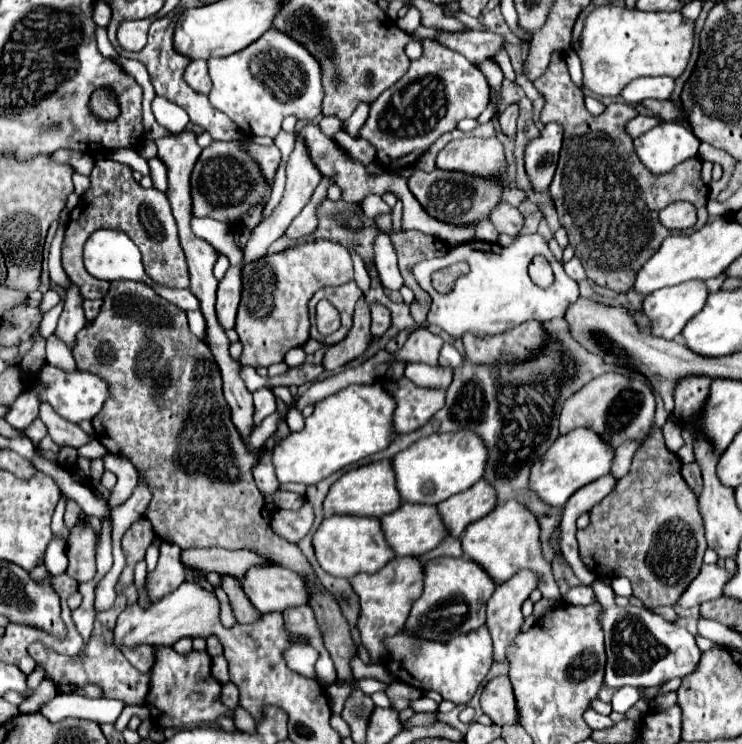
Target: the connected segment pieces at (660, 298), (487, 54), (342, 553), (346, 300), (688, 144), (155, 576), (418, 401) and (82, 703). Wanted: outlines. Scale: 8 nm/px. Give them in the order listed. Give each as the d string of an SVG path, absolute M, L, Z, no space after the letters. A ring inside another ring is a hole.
M689 280L649 294L643 302L643 312L651 320L653 336L673 340L685 324L703 310L707 296L709 290L703 280Z
M439 30L433 38L439 44L461 52L471 62L481 62L485 58L493 58L499 48L503 48L503 38L497 34L479 34L479 36L463 36L463 32Z
M333 514L325 518L317 528L317 532L313 534L313 548L321 568L331 576L341 576L341 578L353 578L359 572L373 574L395 558L395 552L385 540L381 520L369 516Z
M349 282L349 284L345 284L345 286L337 286L337 288L323 288L317 291L308 305L311 322L313 322L313 318L315 318L315 314L313 314L313 312L315 312L315 306L313 306L313 304L317 304L319 300L327 298L327 300L339 310L339 314L341 314L341 326L339 326L337 332L333 332L333 334L329 334L329 336L323 336L323 334L319 334L317 324L315 324L315 330L311 328L311 338L323 340L325 344L327 344L327 342L331 342L331 344L341 342L341 340L347 336L347 332L351 330L353 310L355 310L355 304L357 304L357 300L359 300L361 296L363 296L363 292L361 292L361 288L359 288L355 282Z
M661 122L635 138L635 152L651 172L669 172L687 158L697 156L699 138L681 124Z
M162 542L158 558L158 564L147 574L145 580L145 592L149 602L161 600L165 594L179 588L179 584L185 582L185 568L181 566L182 550L171 543Z
M407 378L397 382L387 380L385 388L389 388L397 400L393 418L397 434L407 434L421 428L445 404L445 388L421 388Z
M57 694L57 698L53 698L51 702L43 705L40 713L45 714L47 718L53 722L59 722L63 718L83 718L83 720L91 720L97 724L115 723L119 714L123 710L123 702L113 700L109 702L109 698L87 698L87 696L77 696L77 694Z

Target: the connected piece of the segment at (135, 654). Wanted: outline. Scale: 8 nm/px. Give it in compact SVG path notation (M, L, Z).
M141 644L141 646L133 648L133 650L125 648L123 654L125 654L125 658L127 658L139 672L143 672L143 674L147 674L147 672L151 670L151 664L155 662L155 652L153 652L153 648L151 648L151 646L145 646L145 644Z

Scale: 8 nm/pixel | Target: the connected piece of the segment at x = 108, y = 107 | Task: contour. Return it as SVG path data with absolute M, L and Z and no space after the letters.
M103 90L95 92L95 100L91 100L91 108L95 108L95 112L99 112L99 116L103 116L105 120L111 120L111 116L119 114L113 94L103 92Z

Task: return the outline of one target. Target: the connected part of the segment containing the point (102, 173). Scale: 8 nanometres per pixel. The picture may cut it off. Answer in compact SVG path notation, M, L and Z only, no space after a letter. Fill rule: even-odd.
M99 160L91 172L91 186L79 198L77 206L71 210L69 226L63 242L63 270L71 278L73 284L81 288L85 298L103 298L107 294L110 283L105 280L95 280L89 272L85 272L81 248L91 232L99 228L117 228L123 230L141 250L145 272L159 284L167 284L173 288L189 286L189 272L185 264L185 254L179 246L177 224L171 214L171 204L167 196L152 187L143 189L131 176L131 168L113 160Z

